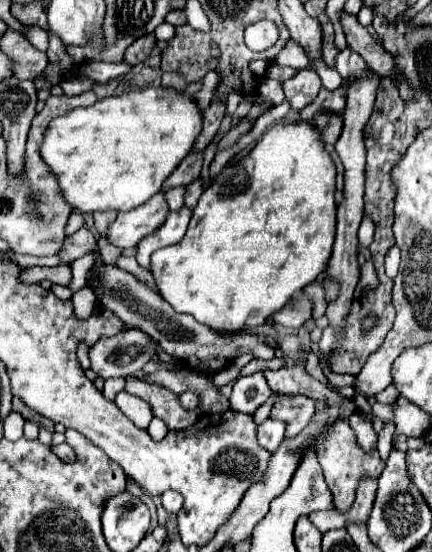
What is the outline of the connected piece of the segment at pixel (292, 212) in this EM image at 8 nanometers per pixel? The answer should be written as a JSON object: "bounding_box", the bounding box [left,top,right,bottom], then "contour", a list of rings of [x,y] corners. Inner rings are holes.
{"bounding_box":[151,122,337,332],"contour":[[[285,122],[271,126],[265,136],[255,144],[255,148],[241,160],[227,164],[223,172],[211,182],[211,186],[201,194],[197,208],[193,210],[191,224],[187,228],[185,238],[175,246],[165,246],[151,254],[151,272],[155,276],[157,288],[161,296],[183,314],[191,314],[197,322],[211,326],[213,330],[227,330],[237,332],[247,326],[261,326],[269,316],[279,312],[287,300],[297,292],[303,290],[307,284],[311,284],[327,266],[335,242],[335,224],[337,224],[337,204],[335,204],[335,182],[337,182],[337,168],[331,156],[325,152],[325,144],[321,140],[321,130],[313,122]]]}

